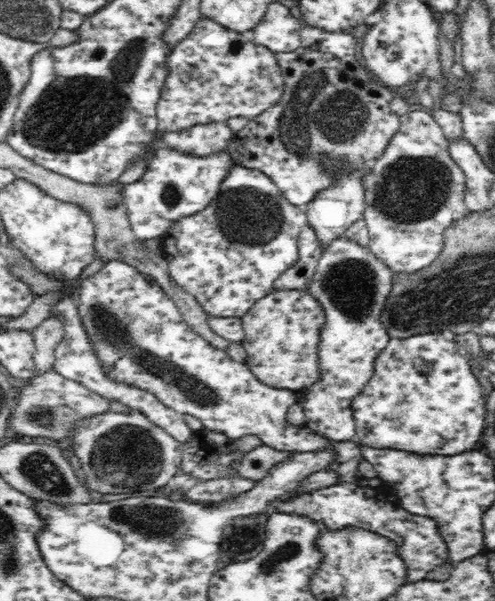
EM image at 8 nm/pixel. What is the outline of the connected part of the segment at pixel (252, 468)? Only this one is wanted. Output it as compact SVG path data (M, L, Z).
M262 445L245 453L245 456L233 468L241 477L257 482L264 479L277 463L300 452L302 451L280 451L268 445Z

